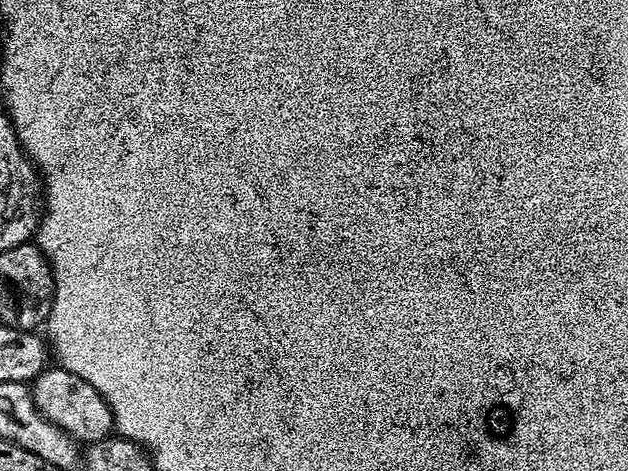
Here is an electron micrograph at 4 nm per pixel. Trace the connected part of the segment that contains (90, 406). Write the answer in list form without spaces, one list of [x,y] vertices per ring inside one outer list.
[[[52,365],[33,379],[30,386],[42,417],[58,425],[58,429],[62,429],[77,443],[81,445],[102,443],[113,434],[110,405],[106,405],[102,393],[98,393],[98,389],[90,385],[90,381],[82,381],[82,377],[62,369],[59,365]]]

